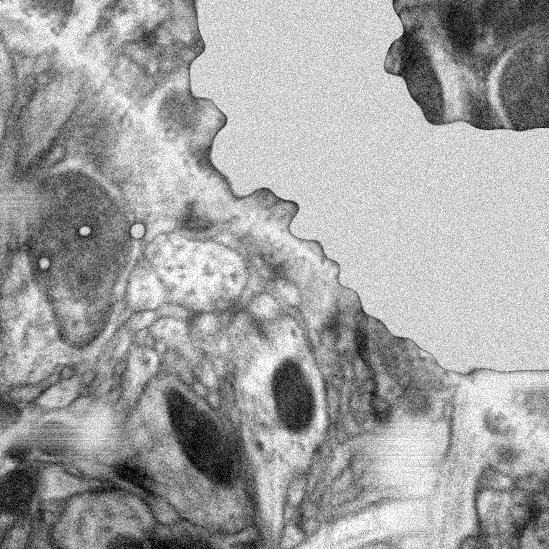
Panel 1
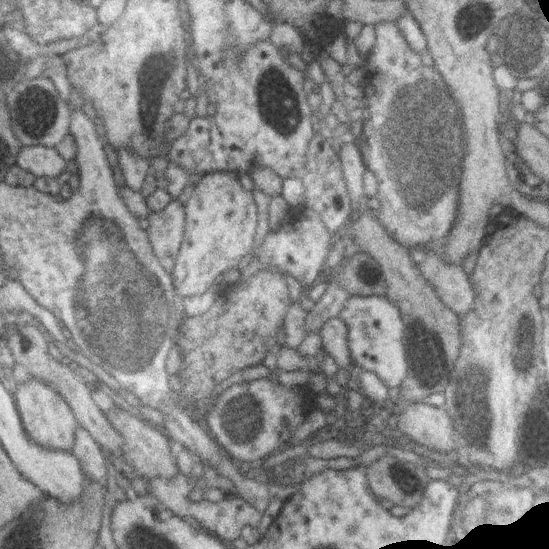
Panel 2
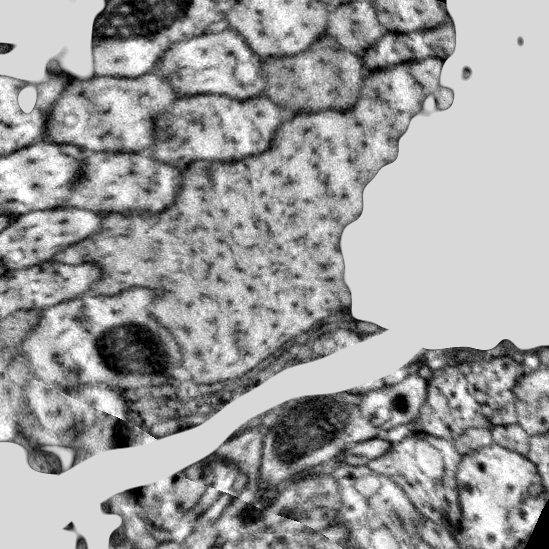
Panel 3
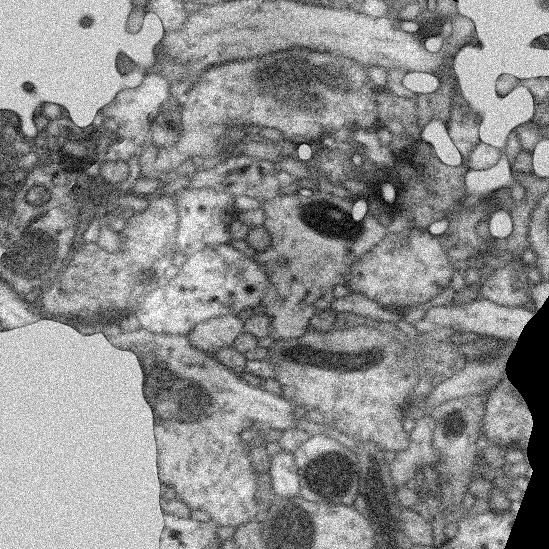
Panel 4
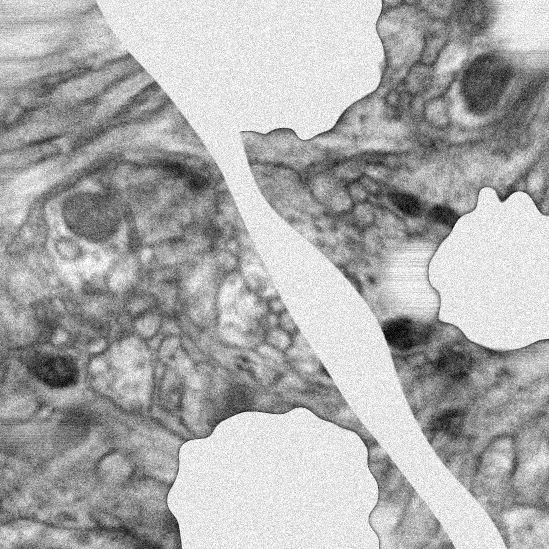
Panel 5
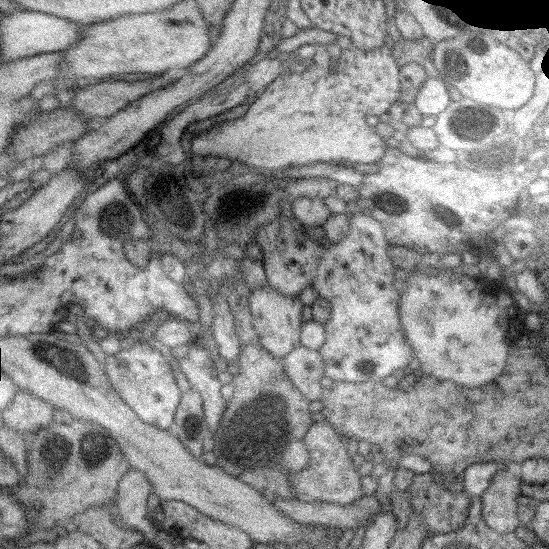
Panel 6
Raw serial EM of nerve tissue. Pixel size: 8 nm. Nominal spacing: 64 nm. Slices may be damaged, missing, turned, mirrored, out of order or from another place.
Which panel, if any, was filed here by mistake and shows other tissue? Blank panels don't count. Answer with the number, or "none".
3

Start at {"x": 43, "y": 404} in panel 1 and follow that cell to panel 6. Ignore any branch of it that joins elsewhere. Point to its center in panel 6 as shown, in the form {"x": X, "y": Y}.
{"x": 434, "y": 97}

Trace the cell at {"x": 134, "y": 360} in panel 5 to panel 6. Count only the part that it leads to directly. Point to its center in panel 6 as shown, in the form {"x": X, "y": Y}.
{"x": 146, "y": 380}

